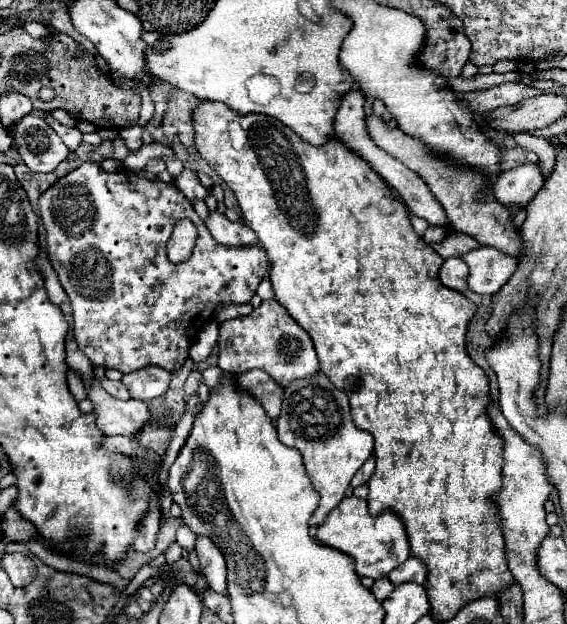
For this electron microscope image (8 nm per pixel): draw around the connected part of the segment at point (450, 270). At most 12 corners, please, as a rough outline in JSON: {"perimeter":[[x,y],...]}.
{"perimeter":[[447,258],[439,280],[457,292],[467,290],[469,268],[461,258]]}

